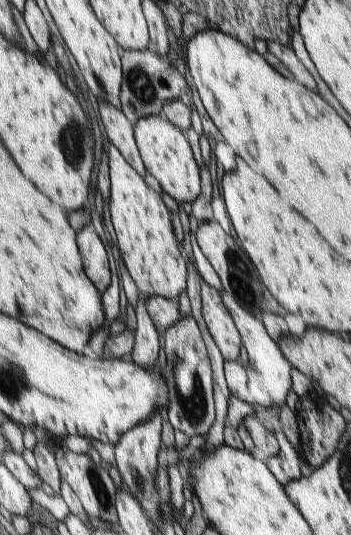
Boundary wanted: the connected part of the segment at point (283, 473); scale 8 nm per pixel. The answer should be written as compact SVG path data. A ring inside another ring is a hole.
M274 422L276 428L275 437L279 442L279 451L276 456L267 457L268 466L271 467L272 474L279 479L284 486L293 480L298 480L301 477L300 460L294 446L288 442L288 438L282 432L279 424Z

